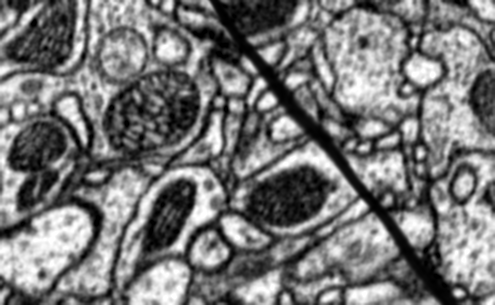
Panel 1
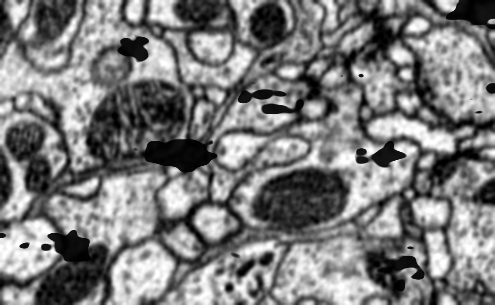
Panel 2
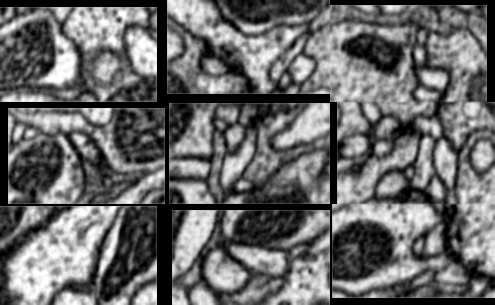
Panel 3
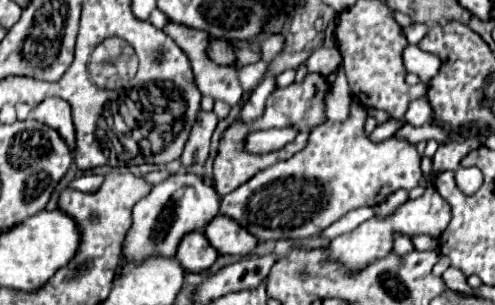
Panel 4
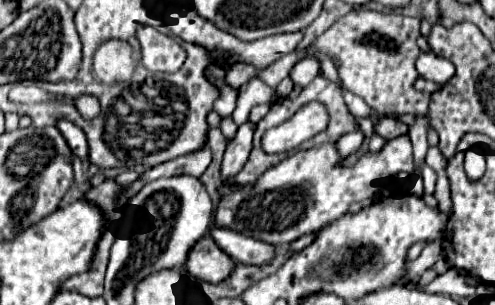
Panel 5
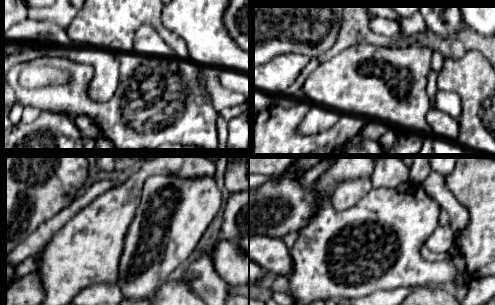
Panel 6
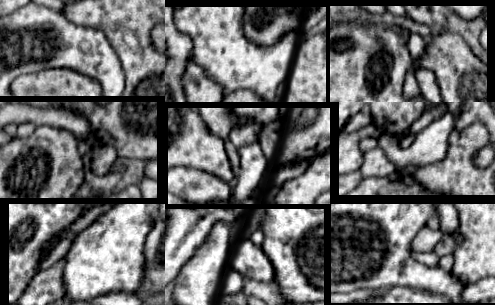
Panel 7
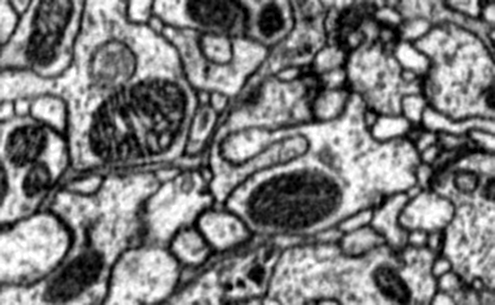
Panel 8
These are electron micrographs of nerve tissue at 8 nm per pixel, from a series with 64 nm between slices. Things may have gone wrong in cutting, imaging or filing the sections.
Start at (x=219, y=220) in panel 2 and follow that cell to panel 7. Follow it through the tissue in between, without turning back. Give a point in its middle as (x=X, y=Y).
(x=246, y=258)

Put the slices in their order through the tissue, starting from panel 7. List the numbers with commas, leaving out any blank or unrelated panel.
7, 6, 3, 5, 1, 4, 8, 2

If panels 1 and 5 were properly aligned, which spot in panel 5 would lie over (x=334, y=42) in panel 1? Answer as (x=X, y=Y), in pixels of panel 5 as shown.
(x=342, y=34)

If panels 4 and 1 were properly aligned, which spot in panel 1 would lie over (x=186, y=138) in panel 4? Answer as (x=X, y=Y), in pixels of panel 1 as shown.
(x=196, y=129)

